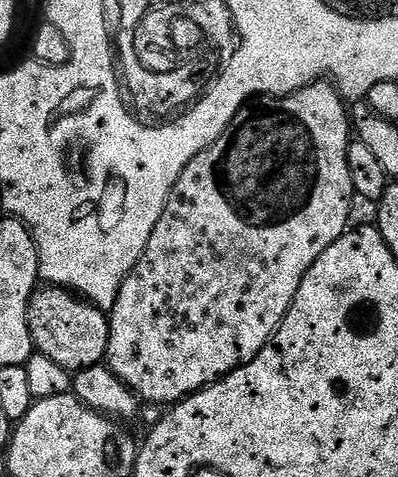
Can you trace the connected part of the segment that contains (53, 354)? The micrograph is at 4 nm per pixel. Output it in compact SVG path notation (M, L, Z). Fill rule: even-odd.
M46 285L35 290L28 305L28 329L35 352L72 373L99 366L106 358L110 336L107 312L67 288Z

